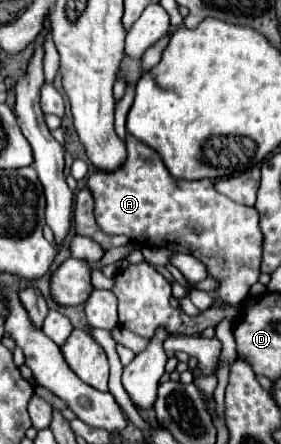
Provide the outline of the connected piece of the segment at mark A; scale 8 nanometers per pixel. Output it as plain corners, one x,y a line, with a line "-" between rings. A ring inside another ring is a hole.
127,135
127,153
125,167
113,173
95,171
87,179
95,199
95,219
99,227
109,235
125,235
141,245
163,246
201,259
209,277
219,285
215,291
189,291
189,299
199,311
209,309
215,301
227,305
243,303
261,273
263,235
257,211
217,193
209,179
181,181
171,177
161,157
131,135

